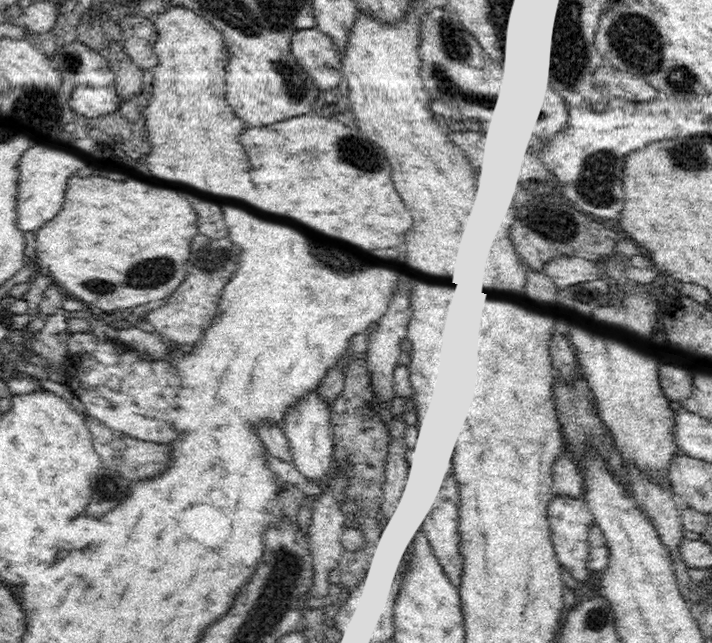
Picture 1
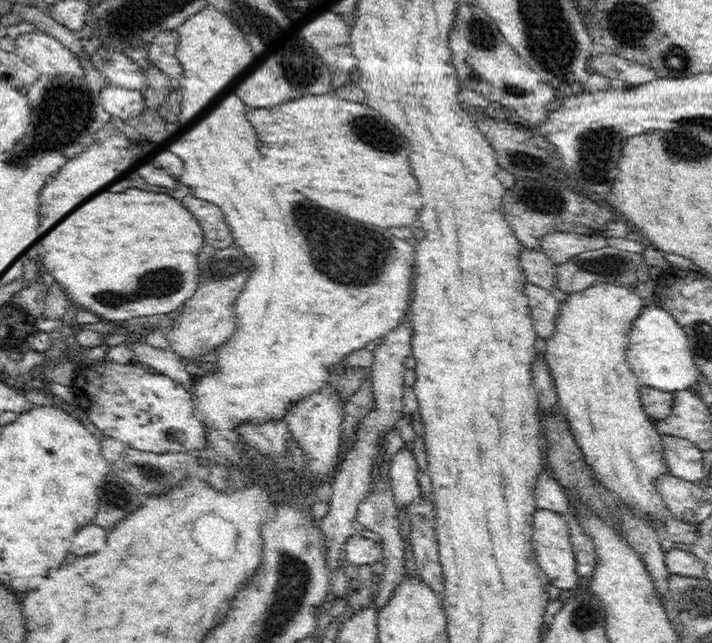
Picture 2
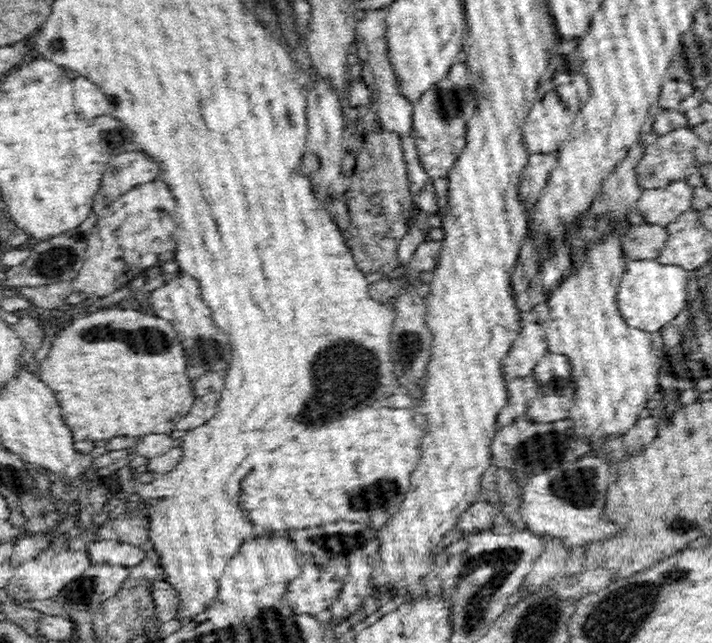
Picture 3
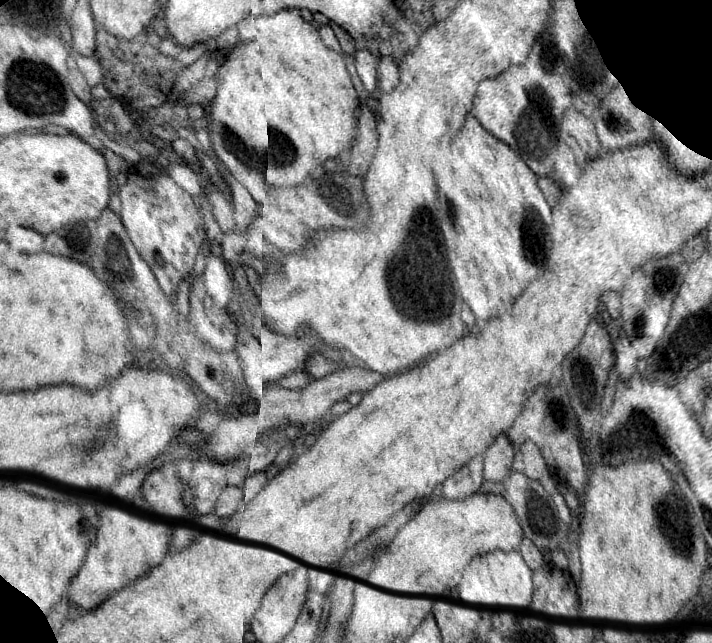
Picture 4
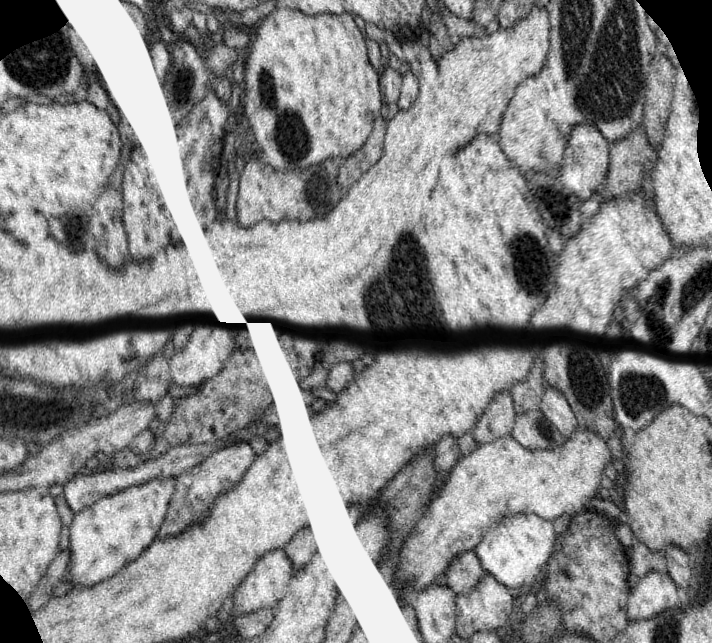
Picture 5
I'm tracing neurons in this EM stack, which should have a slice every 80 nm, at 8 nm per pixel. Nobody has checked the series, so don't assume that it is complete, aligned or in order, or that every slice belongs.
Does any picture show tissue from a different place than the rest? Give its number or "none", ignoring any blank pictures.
none

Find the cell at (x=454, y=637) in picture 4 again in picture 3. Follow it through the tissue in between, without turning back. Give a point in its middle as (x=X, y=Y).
(x=690, y=244)

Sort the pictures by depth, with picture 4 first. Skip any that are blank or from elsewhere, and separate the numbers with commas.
4, 2, 1, 5, 3

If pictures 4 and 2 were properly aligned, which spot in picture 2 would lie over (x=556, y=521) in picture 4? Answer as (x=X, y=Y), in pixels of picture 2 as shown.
(x=627, y=256)

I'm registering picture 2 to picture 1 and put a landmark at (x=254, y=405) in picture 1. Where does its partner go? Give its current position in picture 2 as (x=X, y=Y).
(x=260, y=417)

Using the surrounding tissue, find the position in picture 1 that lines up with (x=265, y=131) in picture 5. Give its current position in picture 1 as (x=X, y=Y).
(x=127, y=297)

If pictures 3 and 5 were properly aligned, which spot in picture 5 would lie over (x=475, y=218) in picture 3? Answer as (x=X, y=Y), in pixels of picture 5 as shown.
(x=345, y=442)

